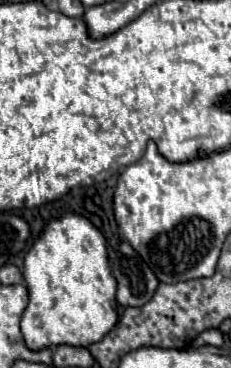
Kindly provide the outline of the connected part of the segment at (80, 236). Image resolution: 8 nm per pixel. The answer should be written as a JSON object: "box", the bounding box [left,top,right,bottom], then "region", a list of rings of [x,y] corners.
{"box":[22,213,118,349],"region":[[[66,213],[58,219],[50,219],[30,251],[24,257],[24,281],[30,293],[30,303],[22,315],[22,335],[30,349],[54,347],[62,345],[92,345],[100,341],[118,321],[118,305],[116,305],[116,281],[108,267],[108,251],[104,235],[82,215]]]}

